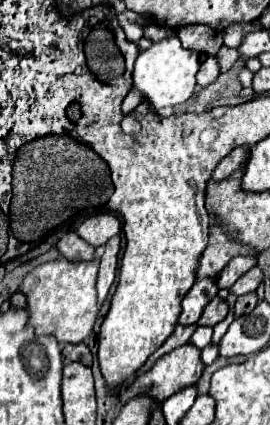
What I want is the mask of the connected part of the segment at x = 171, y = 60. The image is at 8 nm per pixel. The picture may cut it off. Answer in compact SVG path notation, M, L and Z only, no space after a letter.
M170 37L170 39L164 39L160 43L154 43L150 49L142 51L136 59L134 73L132 73L134 83L132 83L132 89L122 103L122 113L126 115L126 113L134 111L144 101L150 105L152 111L188 101L196 89L198 67L200 67L198 53L184 49L178 37Z

